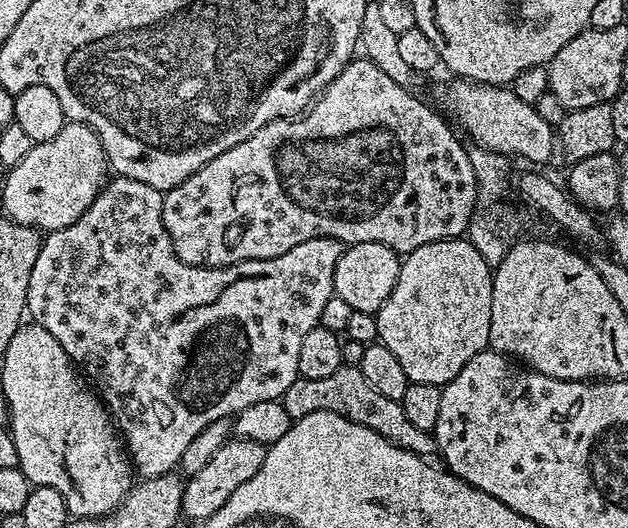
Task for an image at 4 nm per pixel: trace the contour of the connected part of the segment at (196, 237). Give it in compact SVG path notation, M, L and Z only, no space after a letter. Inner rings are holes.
M365 57L351 59L350 64L322 90L322 94L301 115L292 119L277 119L268 125L264 125L264 129L252 133L252 137L248 137L248 141L240 141L240 145L228 149L228 153L220 153L220 157L208 161L208 165L204 165L196 173L192 173L192 177L188 177L188 181L184 181L179 187L173 187L171 191L163 194L162 220L164 221L164 229L172 241L172 249L176 253L176 257L188 265L196 265L197 267L227 267L239 263L240 257L244 257L244 261L246 261L246 255L251 255L253 259L280 257L280 253L288 253L288 249L292 249L296 245L304 245L304 241L312 241L320 237L338 239L344 245L379 243L380 245L388 245L388 249L393 251L409 253L420 249L420 245L428 245L432 241L465 236L467 227L476 215L474 214L474 206L480 203L477 177L472 169L472 163L469 161L467 144L461 138L458 140L454 136L455 128L437 110L434 112L428 104L421 103L412 92L413 90L404 88L396 81L392 81L392 77L388 77L388 73L380 70L371 59ZM260 197L264 199L264 211L266 211L266 207L274 209L274 229L270 223L272 213L264 213L264 231L262 231L264 233L264 239L262 239L264 251L244 251L246 249L244 243L240 247L242 251L238 251L236 245L228 245L226 225L242 219L236 215L236 209L238 209L244 213L244 235L246 235L248 219L256 219L256 209L260 205Z

